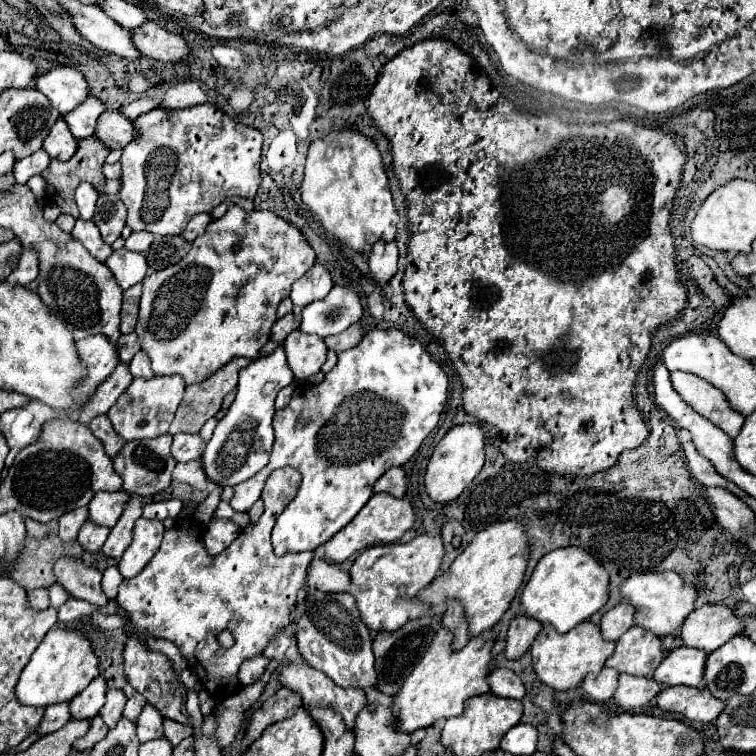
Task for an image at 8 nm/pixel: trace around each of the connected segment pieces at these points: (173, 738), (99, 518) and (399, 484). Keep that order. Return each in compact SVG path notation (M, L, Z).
M164 720L164 738L172 744L172 746L178 746L184 738L192 736L192 728L186 726L186 724L180 724L180 722L172 722L172 720Z
M124 490L118 492L96 492L96 496L90 500L88 510L90 510L90 520L112 528L116 524L116 520L122 514L124 504L128 502L128 494Z
M390 468L384 472L378 482L372 488L374 492L388 492L396 498L402 498L406 492L406 482L404 482L404 470L402 468Z

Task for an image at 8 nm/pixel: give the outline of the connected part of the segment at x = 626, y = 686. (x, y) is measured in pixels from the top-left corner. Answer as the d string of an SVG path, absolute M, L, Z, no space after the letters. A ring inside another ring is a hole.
M620 674L618 688L616 688L612 700L614 700L614 704L622 706L624 710L632 710L632 708L640 708L640 706L650 704L660 690L662 690L662 686L654 680L646 680L646 678L638 678L638 676L630 676L630 674Z

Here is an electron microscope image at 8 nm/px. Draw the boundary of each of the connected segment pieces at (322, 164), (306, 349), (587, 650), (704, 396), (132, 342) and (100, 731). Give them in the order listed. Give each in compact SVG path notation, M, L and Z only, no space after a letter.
M330 132L310 144L300 186L302 202L318 216L320 224L354 252L368 252L378 240L394 242L398 214L388 188L388 176L376 144L356 132Z
M294 330L286 336L284 350L288 366L294 372L294 378L300 382L306 382L312 374L316 374L326 360L324 340L320 336L304 334L300 330Z
M588 620L578 624L566 634L558 634L552 626L542 626L540 634L530 646L534 672L538 680L550 686L552 690L576 688L576 684L580 684L580 678L584 678L588 672L594 672L594 674L600 672L604 668L604 662L612 656L612 652L614 652L614 642L606 642L600 636L600 628Z
M672 372L670 376L674 390L686 404L690 404L690 408L694 408L700 416L722 428L730 438L738 436L744 424L744 416L730 408L718 388L688 372Z
M132 332L132 334L126 334L126 336L120 336L120 340L118 340L120 362L128 364L128 362L134 358L134 354L136 354L138 350L140 350L140 344L138 344L138 338L136 338L134 332Z
M94 716L88 732L86 732L82 738L74 740L74 746L72 746L72 748L74 748L74 750L90 750L98 740L102 740L102 738L106 736L106 732L108 732L108 728L106 728L106 724L102 722L102 718L100 718L100 716Z

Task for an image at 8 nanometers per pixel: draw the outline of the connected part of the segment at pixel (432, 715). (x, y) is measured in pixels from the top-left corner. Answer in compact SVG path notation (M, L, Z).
M440 628L418 662L418 666L412 670L412 674L406 678L400 692L394 696L392 702L392 714L396 720L396 728L400 732L412 734L418 728L428 728L440 718L460 716L464 712L464 702L470 696L490 692L484 676L488 674L490 664L490 650L494 644L494 634L488 630L482 636L474 636L470 644L466 644L460 652L452 652L450 648L452 634L444 628Z

